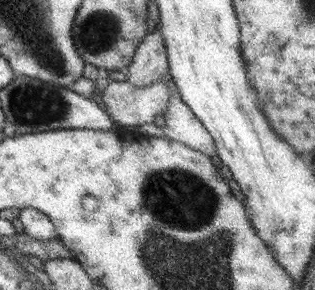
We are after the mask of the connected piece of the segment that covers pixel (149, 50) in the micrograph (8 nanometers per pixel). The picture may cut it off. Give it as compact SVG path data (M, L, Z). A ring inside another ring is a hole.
M159 25L141 41L132 64L124 71L126 81L143 87L170 76L167 49Z

